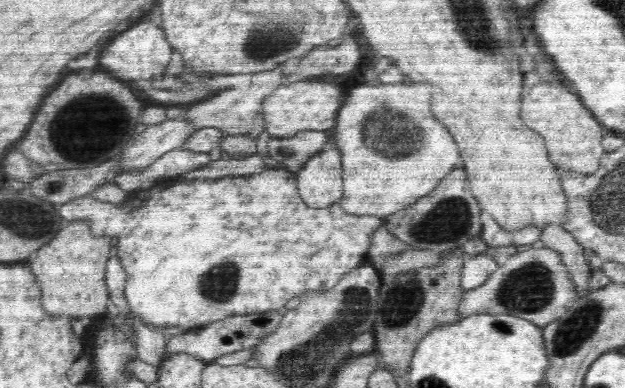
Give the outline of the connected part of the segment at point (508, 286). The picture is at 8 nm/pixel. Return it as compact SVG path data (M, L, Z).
M532 247L510 256L504 263L482 286L465 291L458 305L459 320L472 314L510 314L543 328L562 318L577 300L575 286L568 279L559 252L546 247Z

